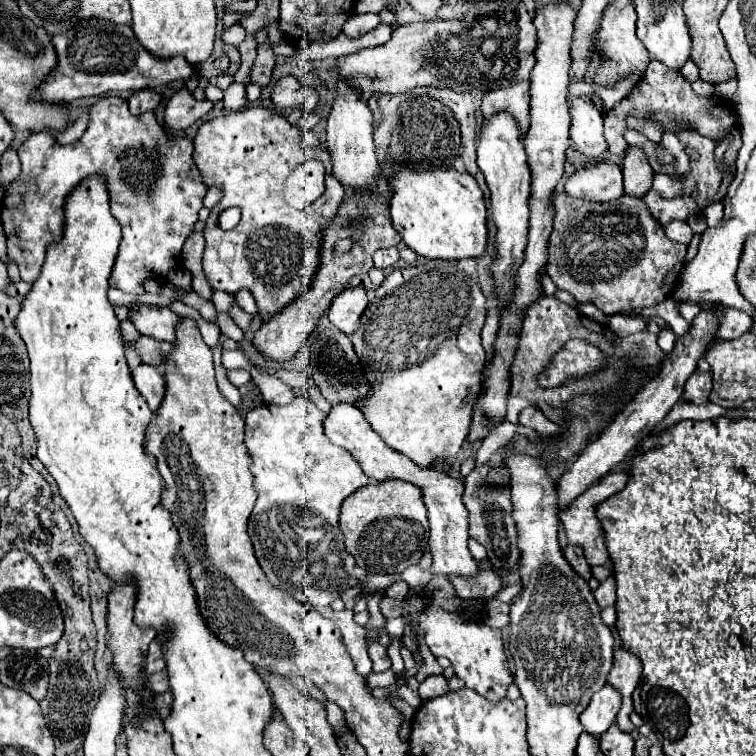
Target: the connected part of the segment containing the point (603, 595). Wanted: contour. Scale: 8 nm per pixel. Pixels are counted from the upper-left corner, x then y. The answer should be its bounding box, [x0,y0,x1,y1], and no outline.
[594,576,616,610]

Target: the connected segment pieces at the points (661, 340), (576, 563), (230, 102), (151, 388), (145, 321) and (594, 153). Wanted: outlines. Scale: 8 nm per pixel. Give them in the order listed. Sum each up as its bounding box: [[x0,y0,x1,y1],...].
[[658,328,676,352],[564,546,592,580],[224,84,246,112],[132,362,164,412],[128,304,180,342],[570,98,606,158]]

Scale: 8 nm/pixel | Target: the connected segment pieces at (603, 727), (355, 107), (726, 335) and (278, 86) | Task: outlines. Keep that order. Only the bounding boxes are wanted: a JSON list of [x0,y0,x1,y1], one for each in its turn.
[[580,684,620,738],[326,80,380,190],[716,304,752,340],[272,74,318,114]]

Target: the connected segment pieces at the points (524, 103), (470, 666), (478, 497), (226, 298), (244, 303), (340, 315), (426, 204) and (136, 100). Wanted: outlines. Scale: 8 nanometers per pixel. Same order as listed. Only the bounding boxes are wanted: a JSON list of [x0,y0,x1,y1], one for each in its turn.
[[480,82,530,134],[420,600,514,702],[464,466,520,564],[212,290,236,314],[238,290,258,316],[328,286,368,334],[392,168,486,260],[128,90,160,114]]

